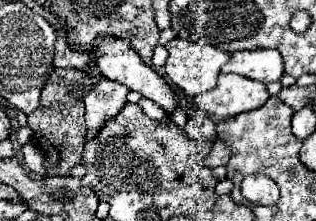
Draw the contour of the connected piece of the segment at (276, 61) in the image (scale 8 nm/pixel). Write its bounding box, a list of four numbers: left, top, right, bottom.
[222,49,284,83]

